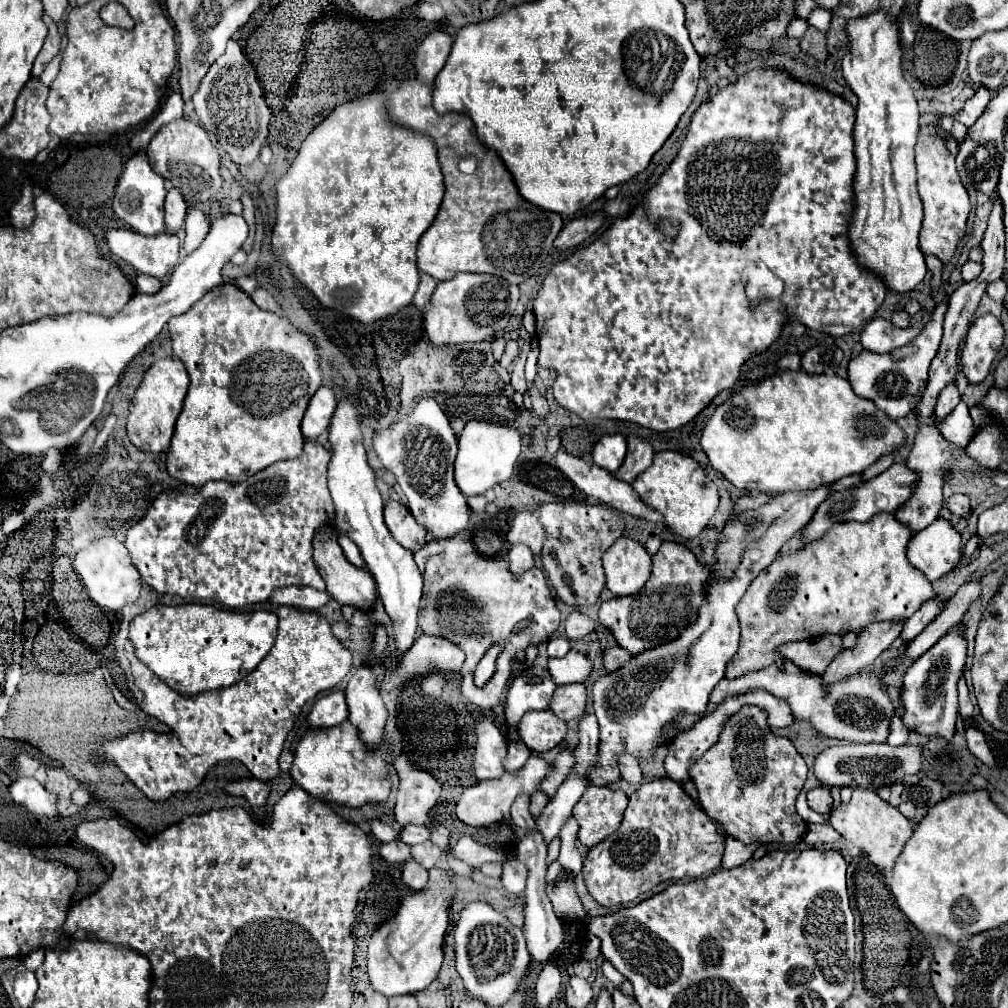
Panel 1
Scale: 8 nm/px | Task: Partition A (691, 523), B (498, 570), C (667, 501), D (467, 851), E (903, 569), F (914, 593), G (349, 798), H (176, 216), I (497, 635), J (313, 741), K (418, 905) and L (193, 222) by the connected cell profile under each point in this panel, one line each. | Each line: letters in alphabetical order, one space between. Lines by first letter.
A C
B I
D
E F
G J
H
K
L

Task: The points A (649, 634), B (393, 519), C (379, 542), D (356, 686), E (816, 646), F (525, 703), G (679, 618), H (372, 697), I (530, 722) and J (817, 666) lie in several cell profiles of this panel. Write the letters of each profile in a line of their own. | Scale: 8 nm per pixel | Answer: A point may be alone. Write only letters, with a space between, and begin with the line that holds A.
A G
B
C
D H
E J
F
I

